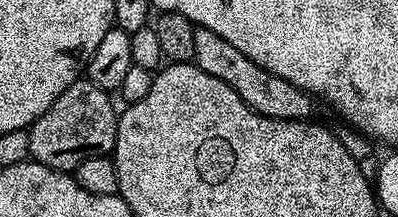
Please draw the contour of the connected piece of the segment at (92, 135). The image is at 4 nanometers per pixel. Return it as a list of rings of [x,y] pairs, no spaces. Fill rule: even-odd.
[[[79,77],[75,83],[68,85],[68,89],[64,89],[64,93],[60,93],[60,97],[56,97],[54,104],[35,123],[30,124],[28,128],[28,136],[30,135],[29,158],[33,162],[42,163],[57,171],[69,172],[84,161],[88,161],[88,157],[110,155],[116,141],[119,117],[119,112],[114,111],[114,103],[110,99],[113,99],[111,92],[91,83],[89,78]]]

